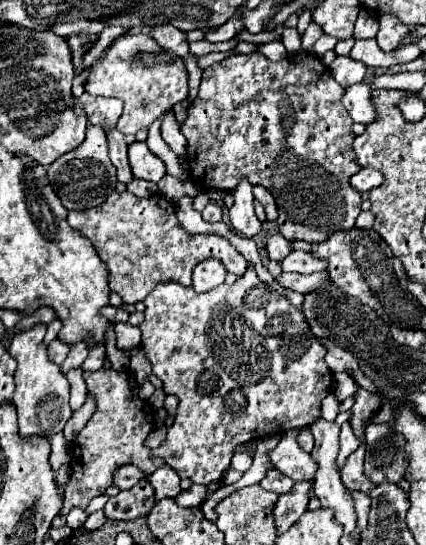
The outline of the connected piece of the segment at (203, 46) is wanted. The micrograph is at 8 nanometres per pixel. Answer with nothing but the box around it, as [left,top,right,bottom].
[189,38,238,57]

